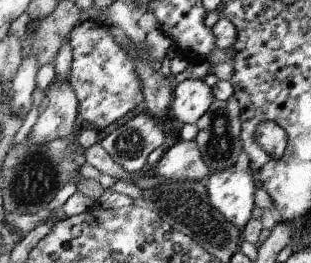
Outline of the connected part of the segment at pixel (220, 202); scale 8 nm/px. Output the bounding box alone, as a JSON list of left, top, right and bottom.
[206,155,258,230]

